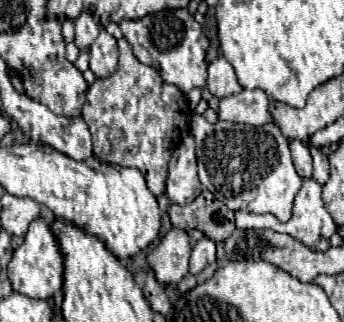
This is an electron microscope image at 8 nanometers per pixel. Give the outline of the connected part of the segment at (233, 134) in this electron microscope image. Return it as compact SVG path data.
M192 114L190 134L196 140L200 182L216 196L216 200L230 210L274 214L282 224L290 220L292 202L302 186L302 178L292 166L288 140L274 122L264 126L232 124L224 120L208 124L202 116Z

